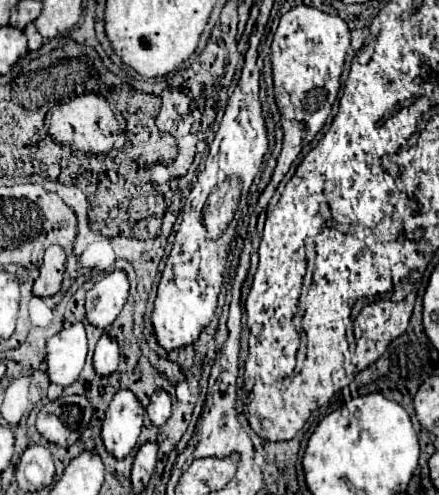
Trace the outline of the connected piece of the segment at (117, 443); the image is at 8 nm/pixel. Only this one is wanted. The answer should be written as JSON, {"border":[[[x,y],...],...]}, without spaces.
{"border":[[[120,389],[112,403],[106,409],[106,417],[102,421],[102,439],[114,457],[126,457],[140,435],[142,429],[144,407],[128,389]]]}

